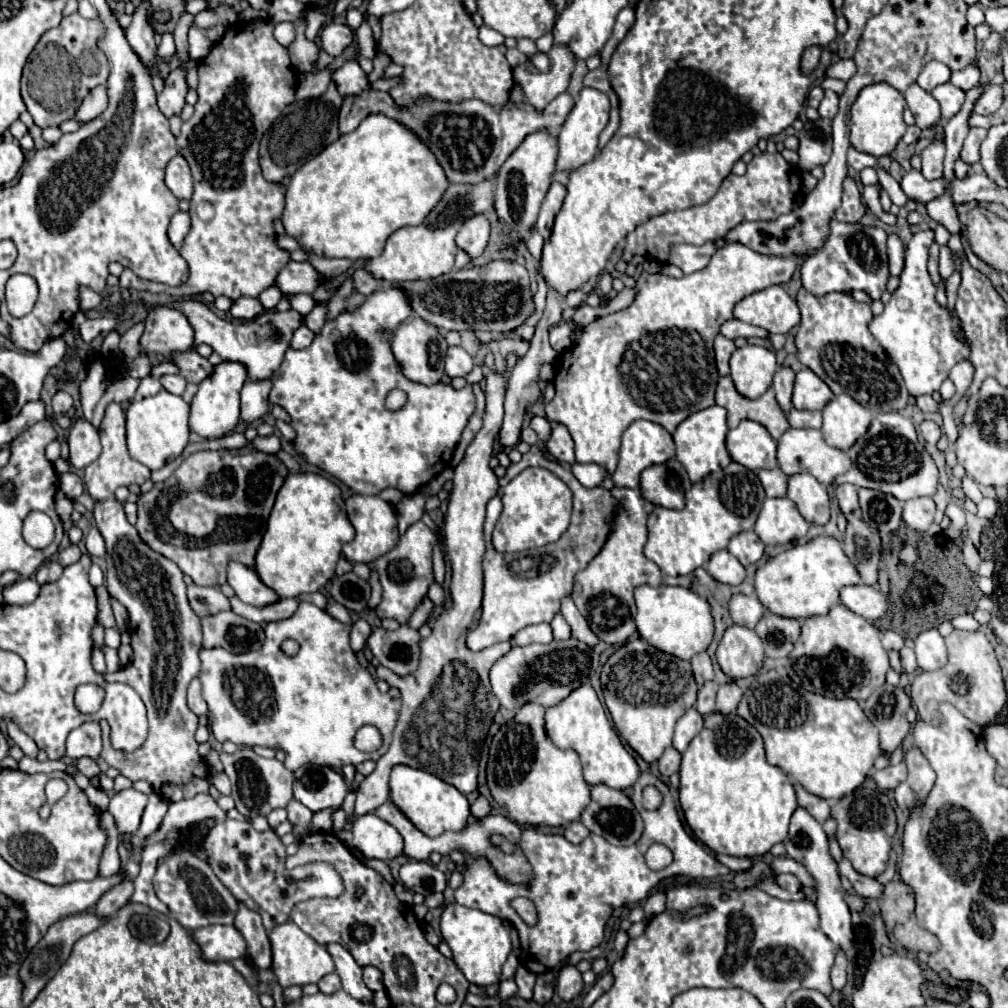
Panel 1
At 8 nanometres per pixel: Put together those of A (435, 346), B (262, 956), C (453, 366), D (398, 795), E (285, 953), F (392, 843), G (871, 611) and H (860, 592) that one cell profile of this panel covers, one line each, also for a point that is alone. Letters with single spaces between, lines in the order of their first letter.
A
B
C
D
E
F
G H

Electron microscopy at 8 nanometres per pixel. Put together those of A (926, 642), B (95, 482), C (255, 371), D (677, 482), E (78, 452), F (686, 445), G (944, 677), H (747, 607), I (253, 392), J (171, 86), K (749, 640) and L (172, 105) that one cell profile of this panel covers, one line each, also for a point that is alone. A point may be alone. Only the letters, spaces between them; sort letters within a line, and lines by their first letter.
A
B
C
D
E
F
G
H
I
J L
K

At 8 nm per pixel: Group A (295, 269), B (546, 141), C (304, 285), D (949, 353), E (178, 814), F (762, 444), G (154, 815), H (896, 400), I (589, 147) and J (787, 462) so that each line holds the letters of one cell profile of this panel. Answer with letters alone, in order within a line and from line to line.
A C
B
D
E
F
G
H
I
J

